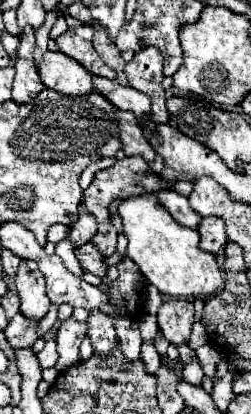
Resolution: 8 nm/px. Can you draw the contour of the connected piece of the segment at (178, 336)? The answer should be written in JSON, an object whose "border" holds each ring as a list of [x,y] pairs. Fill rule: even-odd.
{"border":[[[166,301],[158,311],[158,323],[164,337],[174,345],[188,345],[194,325],[194,305],[190,301]]]}

